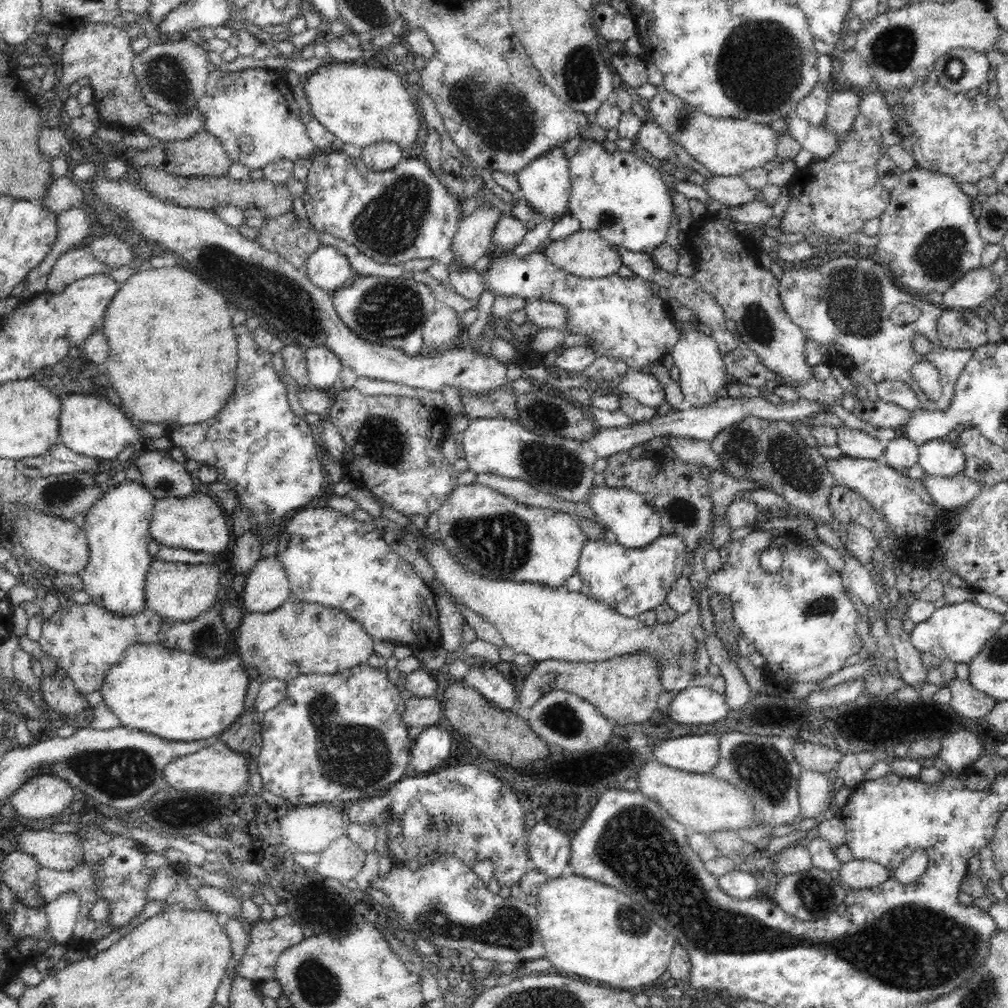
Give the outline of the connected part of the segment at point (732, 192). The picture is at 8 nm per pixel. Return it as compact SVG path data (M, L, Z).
M714 175L705 180L704 190L712 199L726 204L728 207L740 206L751 200L761 198L760 190L752 190L741 176Z

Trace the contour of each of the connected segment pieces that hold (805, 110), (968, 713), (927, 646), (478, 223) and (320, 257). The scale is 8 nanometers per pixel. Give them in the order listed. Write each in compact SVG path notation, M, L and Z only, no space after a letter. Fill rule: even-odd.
M822 83L812 87L812 92L806 95L804 100L800 100L796 106L795 113L800 120L804 120L806 124L810 124L816 128L825 124L827 113L827 104L829 103L830 92Z
M954 677L949 688L951 690L949 706L964 718L986 718L996 706L996 700L983 692L978 692L969 680Z
M967 601L960 604L948 604L938 608L925 622L916 624L910 632L910 643L923 656L933 655L941 660L969 664L974 656L984 648L988 638L997 634L1004 624L1003 616L986 610L976 602Z
M488 202L479 206L472 214L462 216L458 231L452 240L451 264L459 264L463 268L474 268L474 264L492 248L494 228L501 212Z
M321 245L308 258L304 271L314 286L337 291L352 276L352 269L350 261L339 249Z

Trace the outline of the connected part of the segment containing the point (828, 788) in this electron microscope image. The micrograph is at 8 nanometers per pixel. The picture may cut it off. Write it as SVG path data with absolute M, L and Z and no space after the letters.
M803 770L798 776L798 796L802 818L814 818L826 810L832 790L833 775Z

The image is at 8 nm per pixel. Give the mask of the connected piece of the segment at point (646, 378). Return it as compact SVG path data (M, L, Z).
M631 368L626 373L618 384L621 392L628 393L634 400L650 409L657 408L665 402L664 389L652 374L638 372Z

